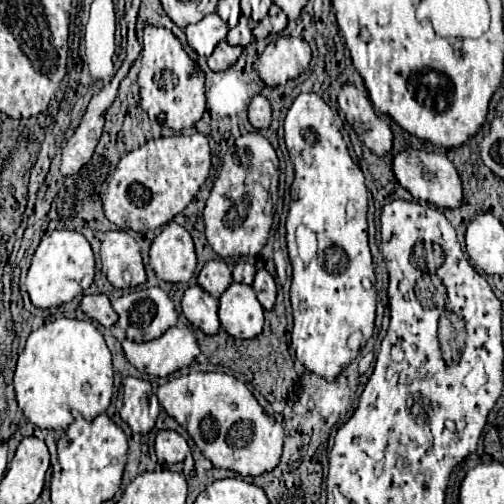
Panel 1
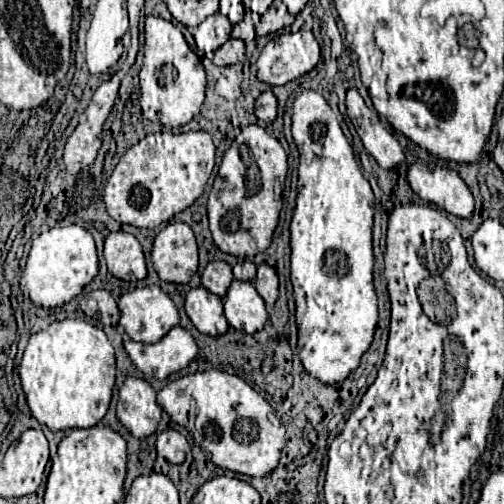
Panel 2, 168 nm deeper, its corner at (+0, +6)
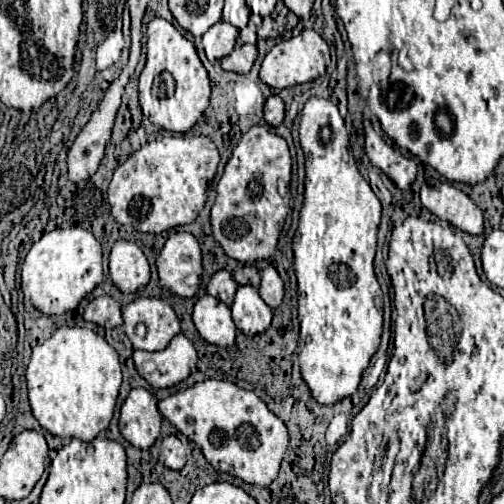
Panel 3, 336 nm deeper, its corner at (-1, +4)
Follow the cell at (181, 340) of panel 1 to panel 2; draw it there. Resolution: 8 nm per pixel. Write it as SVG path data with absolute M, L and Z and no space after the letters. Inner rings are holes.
M184 327L170 329L170 333L154 345L128 341L124 347L132 363L146 377L154 377L160 381L188 367L188 363L198 355L196 341Z

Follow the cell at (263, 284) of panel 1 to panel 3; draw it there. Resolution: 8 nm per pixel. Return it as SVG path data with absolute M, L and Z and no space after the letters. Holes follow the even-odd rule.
M271 265L261 271L259 295L261 295L261 299L263 299L271 309L275 309L275 307L281 303L281 299L283 299L283 281L281 281L277 269L271 267Z

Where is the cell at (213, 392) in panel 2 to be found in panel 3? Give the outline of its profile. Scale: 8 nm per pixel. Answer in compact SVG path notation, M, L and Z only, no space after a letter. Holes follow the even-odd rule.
M205 379L201 383L195 383L191 387L179 389L177 393L165 397L159 401L159 411L165 419L171 421L171 425L181 431L183 435L187 435L191 441L195 441L195 445L203 451L205 459L219 471L231 473L247 483L253 485L269 485L277 473L279 473L280 465L283 460L283 453L287 449L287 427L285 423L273 415L269 411L269 407L253 393L247 389L237 387L231 381L219 381L219 379Z

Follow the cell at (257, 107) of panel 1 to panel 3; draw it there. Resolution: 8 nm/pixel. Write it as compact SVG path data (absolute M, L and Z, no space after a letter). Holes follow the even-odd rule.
M279 95L267 97L267 101L265 101L265 121L267 121L271 127L277 127L277 125L283 123L283 117L285 117L283 99L281 99Z

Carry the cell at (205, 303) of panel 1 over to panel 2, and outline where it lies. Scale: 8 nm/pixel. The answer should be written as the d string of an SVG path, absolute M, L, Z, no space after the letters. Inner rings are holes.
M196 287L186 295L186 313L190 321L200 333L210 337L220 337L228 331L222 305L222 299L204 287Z

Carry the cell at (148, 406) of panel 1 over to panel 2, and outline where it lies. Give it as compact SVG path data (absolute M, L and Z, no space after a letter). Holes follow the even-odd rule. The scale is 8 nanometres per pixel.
M128 377L118 397L118 419L136 437L150 437L160 421L162 409L156 403L156 391L152 385L138 377Z

